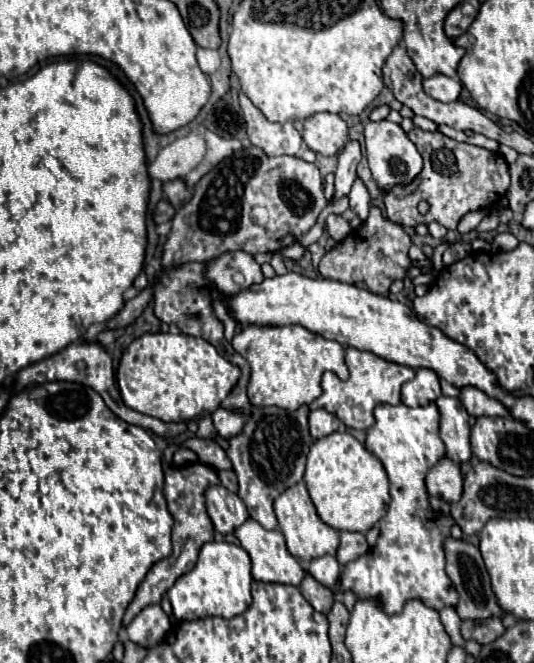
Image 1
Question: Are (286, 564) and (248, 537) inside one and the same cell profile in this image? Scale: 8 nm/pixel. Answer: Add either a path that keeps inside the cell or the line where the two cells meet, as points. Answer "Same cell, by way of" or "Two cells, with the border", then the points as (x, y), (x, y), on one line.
Same cell, by way of (260, 556)

